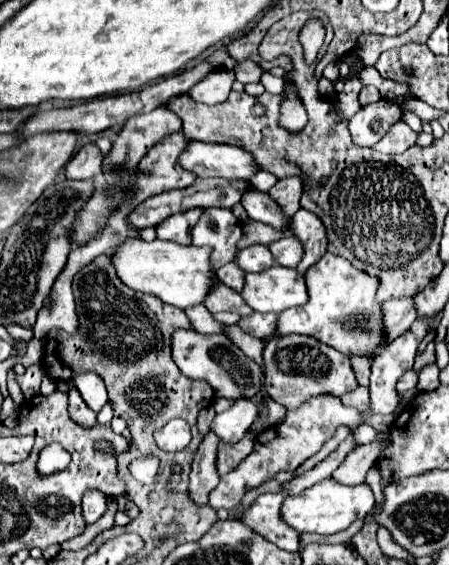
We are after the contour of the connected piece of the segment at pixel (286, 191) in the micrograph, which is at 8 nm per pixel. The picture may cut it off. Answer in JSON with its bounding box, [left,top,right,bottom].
[269,177,303,217]

